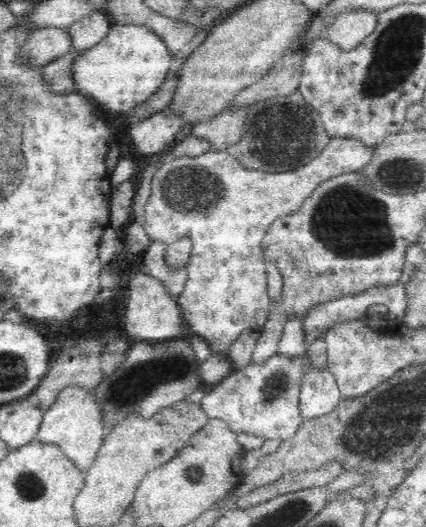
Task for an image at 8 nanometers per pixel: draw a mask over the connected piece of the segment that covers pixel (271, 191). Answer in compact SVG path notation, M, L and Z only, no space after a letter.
M332 138L326 145L326 148L316 157L312 162L294 171L286 171L281 173L269 173L263 170L250 170L238 162L236 157L232 156L226 148L222 151L208 151L200 156L192 158L191 156L180 156L180 158L174 158L172 160L166 160L160 164L160 168L153 175L151 180L152 194L148 198L145 204L145 221L143 222L143 228L148 234L151 242L163 242L164 244L174 244L178 238L184 238L189 236L192 241L192 250L189 258L187 273L188 280L186 281L184 290L176 298L179 304L185 323L188 325L189 334L198 335L202 339L206 340L212 353L226 354L230 346L236 342L236 340L245 332L247 329L256 329L261 331L265 322L268 320L270 312L271 298L269 297L268 288L268 275L266 275L266 262L263 250L261 249L261 238L264 238L268 228L276 218L282 218L286 214L292 214L296 210L300 210L302 202L306 201L313 193L320 182L326 182L328 178L338 176L338 174L344 174L348 172L358 172L362 170L370 158L372 158L373 149L370 146L366 146L363 142L356 140L355 138Z

